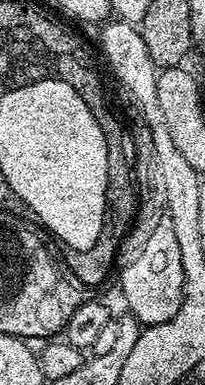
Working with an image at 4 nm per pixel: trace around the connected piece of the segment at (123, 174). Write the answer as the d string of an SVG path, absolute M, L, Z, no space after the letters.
M64 57L60 61L60 73L76 89L80 89L80 94L84 96L84 101L92 105L92 113L100 117L100 125L104 125L104 133L108 133L108 225L104 228L104 237L100 237L99 243L92 248L89 253L84 253L84 257L76 255L76 261L72 261L72 269L76 269L76 278L83 285L95 287L100 285L108 277L108 272L114 269L114 262L119 251L120 242L127 236L136 218L137 210L137 186L136 186L136 159L135 159L135 139L131 132L124 130L124 125L112 114L112 109L108 106L108 101L104 98L104 85L100 80L101 74L88 73L84 65L76 65L72 57Z

